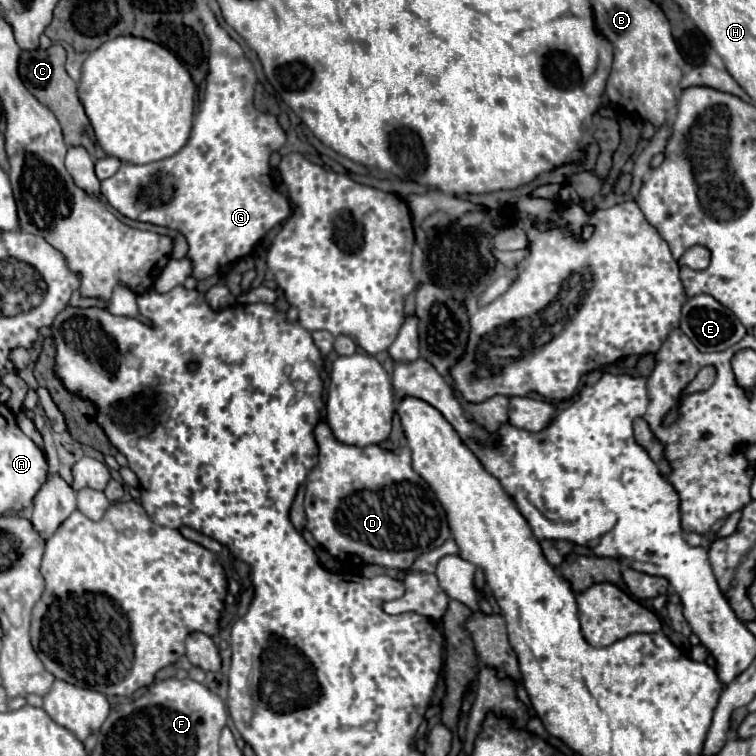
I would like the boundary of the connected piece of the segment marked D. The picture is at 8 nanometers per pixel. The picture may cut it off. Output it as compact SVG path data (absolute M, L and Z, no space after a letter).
M324 421L314 427L314 437L320 453L318 465L306 477L306 529L332 557L344 563L356 561L356 565L382 565L406 571L418 555L432 551L450 539L446 511L436 497L432 505L432 489L412 469L412 453L408 447L388 451L378 445L344 445L334 439L330 427Z

